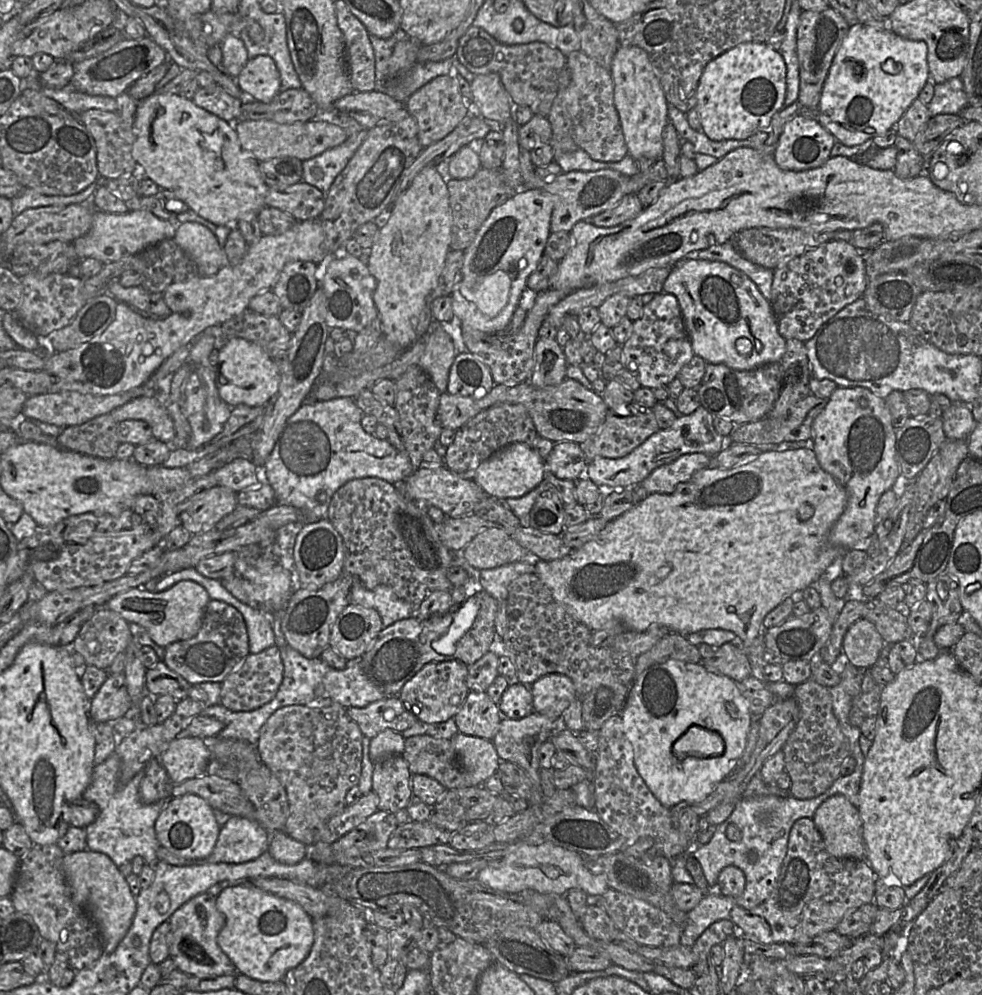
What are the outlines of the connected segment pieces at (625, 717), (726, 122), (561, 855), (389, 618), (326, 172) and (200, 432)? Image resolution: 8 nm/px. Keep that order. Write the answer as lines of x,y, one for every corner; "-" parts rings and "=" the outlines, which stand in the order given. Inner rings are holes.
673,659
653,665
637,677
629,689
622,710
616,714
622,717
625,735
633,747
638,773
658,801
669,809
684,801
704,800
720,782
729,777
744,753
753,722
748,702
734,680
707,670
701,662
688,663
-
693,725
719,733
725,743
724,752
715,757
677,755
673,751
674,742
=
741,43
711,60
704,68
696,91
700,123
713,141
745,140
758,132
770,132
773,116
783,108
786,97
786,65
778,51
765,43
=
523,840
509,844
500,860
492,860
483,868
477,880
490,888
506,893
520,893
534,890
541,894
565,896
573,888
583,890
587,895
602,895
610,887
603,874
591,872
585,864
585,857
553,843
530,845
=
358,578
353,580
350,603
375,609
384,628
415,614
414,607
399,598
388,585
379,584
374,589
367,589
=
362,129
357,134
352,134
339,146
328,149
311,159
302,161
304,182
316,187
324,195
330,190
336,177
343,171
350,159
364,142
367,131
-
319,167
322,170
321,178
314,178
312,169
=
203,335
191,349
186,362
191,365
191,373
185,386
184,410
191,426
191,436
182,449
196,449
209,442
223,430
231,414
232,407
218,395
214,381
214,366
210,365
208,359
215,341
214,337

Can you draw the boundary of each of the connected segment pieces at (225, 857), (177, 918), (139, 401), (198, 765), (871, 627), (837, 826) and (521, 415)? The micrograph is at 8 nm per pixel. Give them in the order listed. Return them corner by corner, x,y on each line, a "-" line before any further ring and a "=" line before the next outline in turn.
230,816
220,828
212,853
203,860
188,860
174,855
160,846
157,858
175,866
202,865
206,863
245,863
264,854
269,845
270,832
257,820
=
202,893
187,901
169,918
170,958
181,971
195,977
210,978
238,974
235,964
217,943
219,932
225,925
225,916
216,907
216,896
=
138,397
109,413
120,423
124,420
142,420
148,423
156,440
173,445
176,437
174,422
165,405
156,397
=
178,737
159,756
175,784
207,773
211,751
199,737
=
860,618
847,630
842,651
844,660
859,669
869,669
876,662
885,641
876,626
866,618
=
833,795
826,799
812,819
832,856
866,861
860,813
844,795
=
495,404
482,410
455,430
454,441
446,448
444,465
463,479
473,479
478,466
493,453
513,442
532,447
537,436
533,421
522,404

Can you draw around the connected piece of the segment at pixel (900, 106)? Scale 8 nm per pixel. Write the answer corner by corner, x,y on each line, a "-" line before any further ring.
861,23
850,26
833,58
823,85
818,106
819,123
845,146
859,145
884,135
893,126
897,126
927,82
935,87
936,83
929,74
927,54
924,41
907,40
888,29
877,29

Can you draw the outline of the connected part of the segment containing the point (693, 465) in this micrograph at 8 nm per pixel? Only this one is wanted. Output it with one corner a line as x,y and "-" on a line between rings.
704,453
685,454
655,469
637,486
642,487
647,495
669,494
679,484
689,481
695,473
707,468
711,462
712,457

